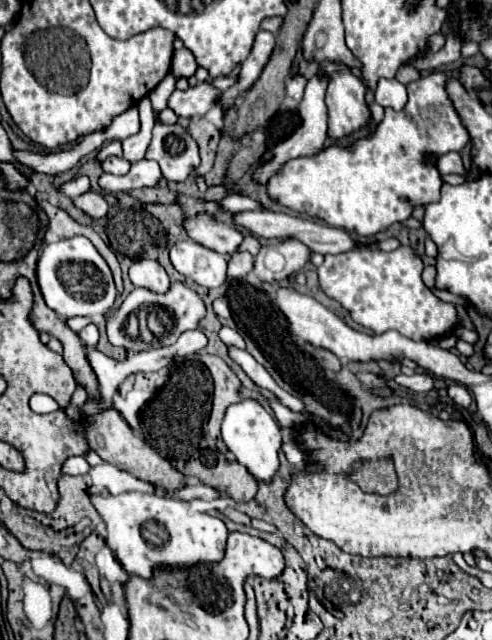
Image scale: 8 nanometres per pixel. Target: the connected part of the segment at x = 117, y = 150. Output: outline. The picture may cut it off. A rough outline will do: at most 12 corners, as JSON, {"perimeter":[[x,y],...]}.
{"perimeter":[[119,140],[103,146],[99,152],[99,162],[107,156],[122,157]]}

